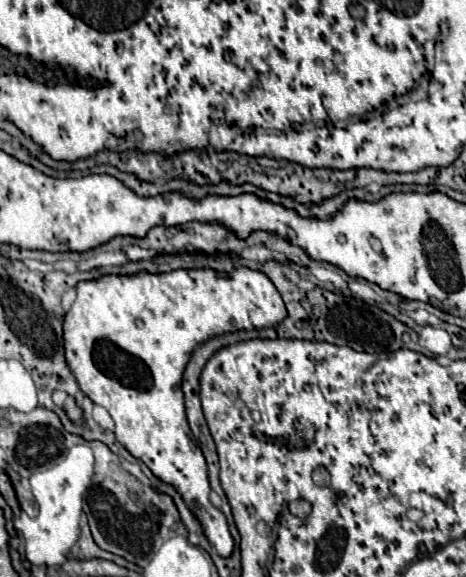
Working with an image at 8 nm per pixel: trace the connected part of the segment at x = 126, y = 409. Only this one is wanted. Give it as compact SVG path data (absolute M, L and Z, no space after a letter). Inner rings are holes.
M246 266L234 268L232 272L218 272L212 268L192 268L192 270L172 270L164 274L138 272L132 276L108 274L96 280L86 280L76 284L76 300L64 316L64 352L66 362L76 376L80 390L98 406L104 406L116 428L114 434L120 444L138 460L142 460L160 480L172 484L186 502L198 500L206 514L196 514L202 522L204 534L210 544L218 550L222 558L228 558L234 550L234 540L220 508L210 502L210 482L208 466L188 432L188 420L184 414L184 396L180 388L180 376L192 348L216 332L252 330L266 328L284 320L286 308L280 292L272 280L260 272Z

